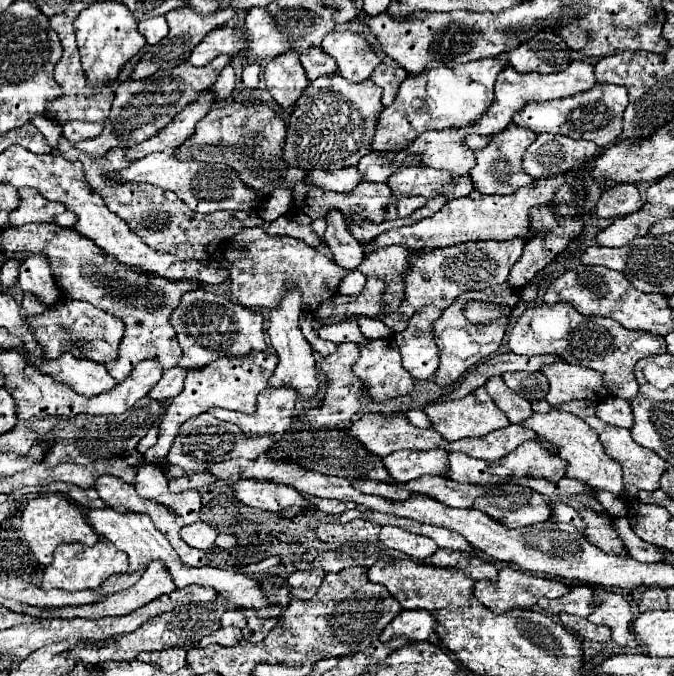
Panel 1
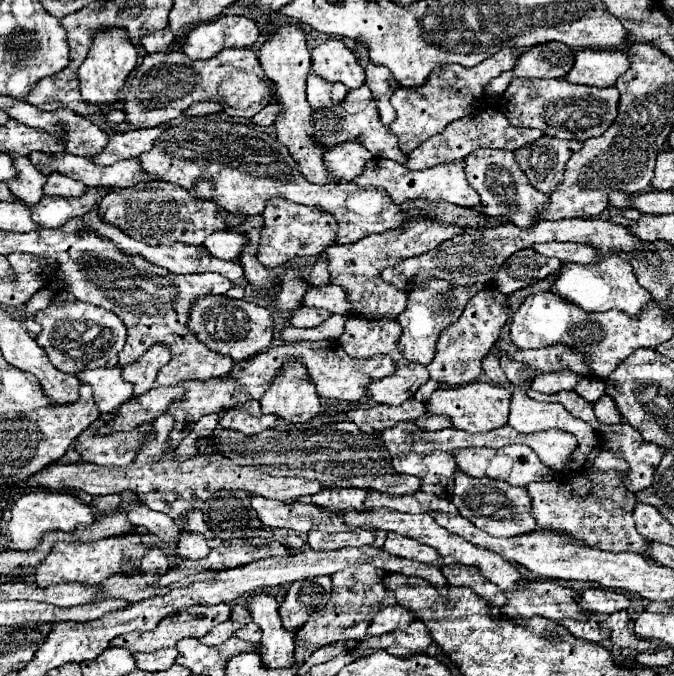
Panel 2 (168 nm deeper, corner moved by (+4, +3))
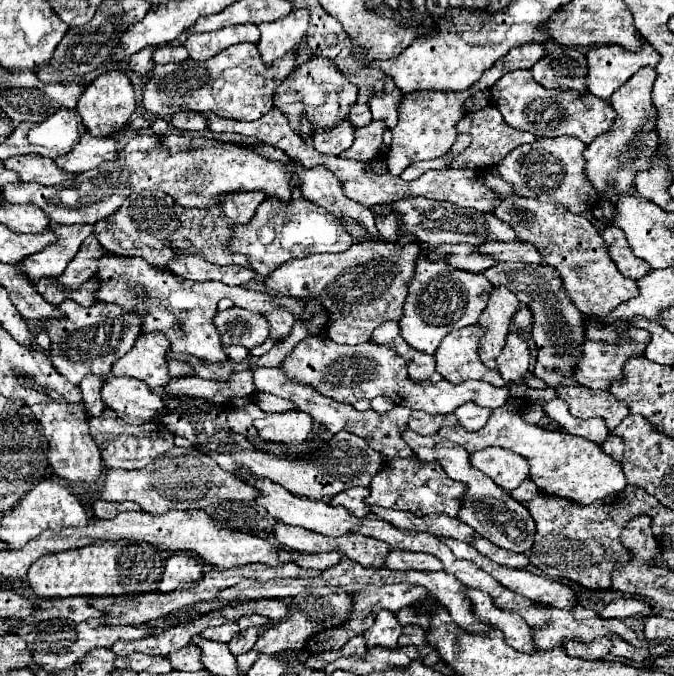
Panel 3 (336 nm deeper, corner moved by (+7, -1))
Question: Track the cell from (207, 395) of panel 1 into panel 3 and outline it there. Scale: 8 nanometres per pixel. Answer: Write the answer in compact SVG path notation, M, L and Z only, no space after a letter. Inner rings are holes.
M307 336L305 340L301 340L287 356L281 370L297 382L311 384L323 396L329 396L343 404L353 404L363 398L373 400L375 396L387 396L395 400L395 404L405 408L423 410L427 414L453 414L465 402L475 402L483 408L501 408L509 398L507 388L497 388L483 380L465 380L461 384L451 384L447 380L441 380L437 384L415 382L409 378L407 362L389 346L373 342L347 346L333 342L329 336Z

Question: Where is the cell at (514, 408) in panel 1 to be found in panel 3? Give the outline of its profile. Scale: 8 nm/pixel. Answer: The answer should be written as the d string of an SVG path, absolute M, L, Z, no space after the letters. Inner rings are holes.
M493 286L487 308L479 318L479 326L483 328L483 338L479 340L479 356L487 368L495 368L497 354L501 346L505 346L505 338L509 334L509 324L513 314L519 308L519 300L505 286Z

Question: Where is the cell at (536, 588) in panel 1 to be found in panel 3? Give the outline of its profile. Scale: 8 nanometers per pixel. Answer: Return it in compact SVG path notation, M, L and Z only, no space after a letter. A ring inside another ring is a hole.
M543 606L549 616L551 616L551 624L547 628L539 628L539 630L533 630L533 642L541 648L541 650L553 650L557 646L563 646L565 640L579 640L579 642L593 642L595 638L601 638L601 636L607 636L607 634L617 634L619 638L623 638L625 642L633 644L633 646L643 646L645 642L639 640L633 632L633 628L629 628L623 620L605 620L601 618L597 612L589 610L589 608L583 608L579 606L579 610L557 610L557 608L549 608L549 606Z

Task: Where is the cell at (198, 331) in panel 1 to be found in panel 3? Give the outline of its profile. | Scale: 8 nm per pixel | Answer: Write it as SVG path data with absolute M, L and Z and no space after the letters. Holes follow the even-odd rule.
M229 308L217 312L213 318L223 344L241 344L245 348L255 348L263 344L269 336L269 322L263 314L249 312L245 308Z

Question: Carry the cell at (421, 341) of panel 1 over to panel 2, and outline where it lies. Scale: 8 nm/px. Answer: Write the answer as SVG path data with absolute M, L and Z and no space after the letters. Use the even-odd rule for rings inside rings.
M430 280L422 286L414 288L408 296L406 310L396 318L402 326L402 336L400 336L400 342L398 342L398 348L400 348L402 356L406 360L412 360L416 364L426 366L434 358L434 346L436 346L440 330L450 326L460 316L466 302L480 288L484 288L484 286L476 284L476 286L470 286L470 288L452 288L446 280Z

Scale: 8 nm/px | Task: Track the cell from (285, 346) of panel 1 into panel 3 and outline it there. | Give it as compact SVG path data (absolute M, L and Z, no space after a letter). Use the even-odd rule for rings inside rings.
M301 410L267 414L267 418L255 420L253 426L257 428L257 438L263 442L301 444L309 438L311 416Z

